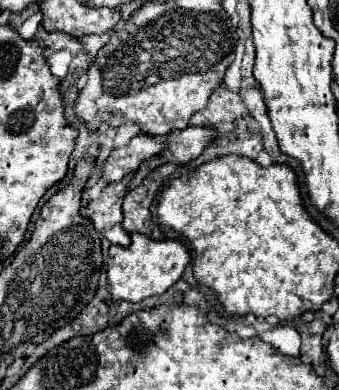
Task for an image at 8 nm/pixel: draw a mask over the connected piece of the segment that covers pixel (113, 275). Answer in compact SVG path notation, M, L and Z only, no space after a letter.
M131 232L131 246L111 246L107 260L107 280L109 292L113 300L139 302L153 294L163 294L171 288L183 274L185 266L191 260L189 248L179 240L151 240L149 236L141 236L139 232Z

